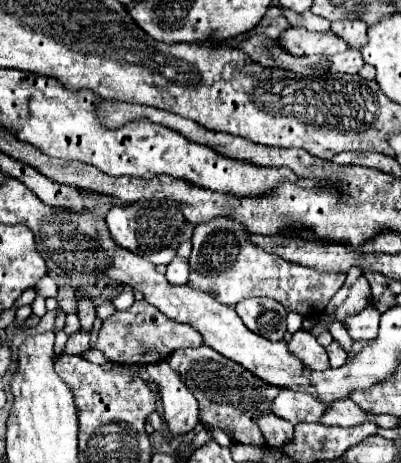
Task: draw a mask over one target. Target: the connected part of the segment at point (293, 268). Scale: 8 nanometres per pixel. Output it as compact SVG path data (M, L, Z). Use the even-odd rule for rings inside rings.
M226 216L198 224L192 234L188 282L198 290L214 294L228 306L236 306L244 298L268 296L278 300L288 312L298 312L304 318L320 316L332 296L344 286L344 272L318 272L316 268L304 268L300 264L280 260L280 256L270 256L270 252L252 244L248 240L250 236L252 234L244 228L244 224Z

